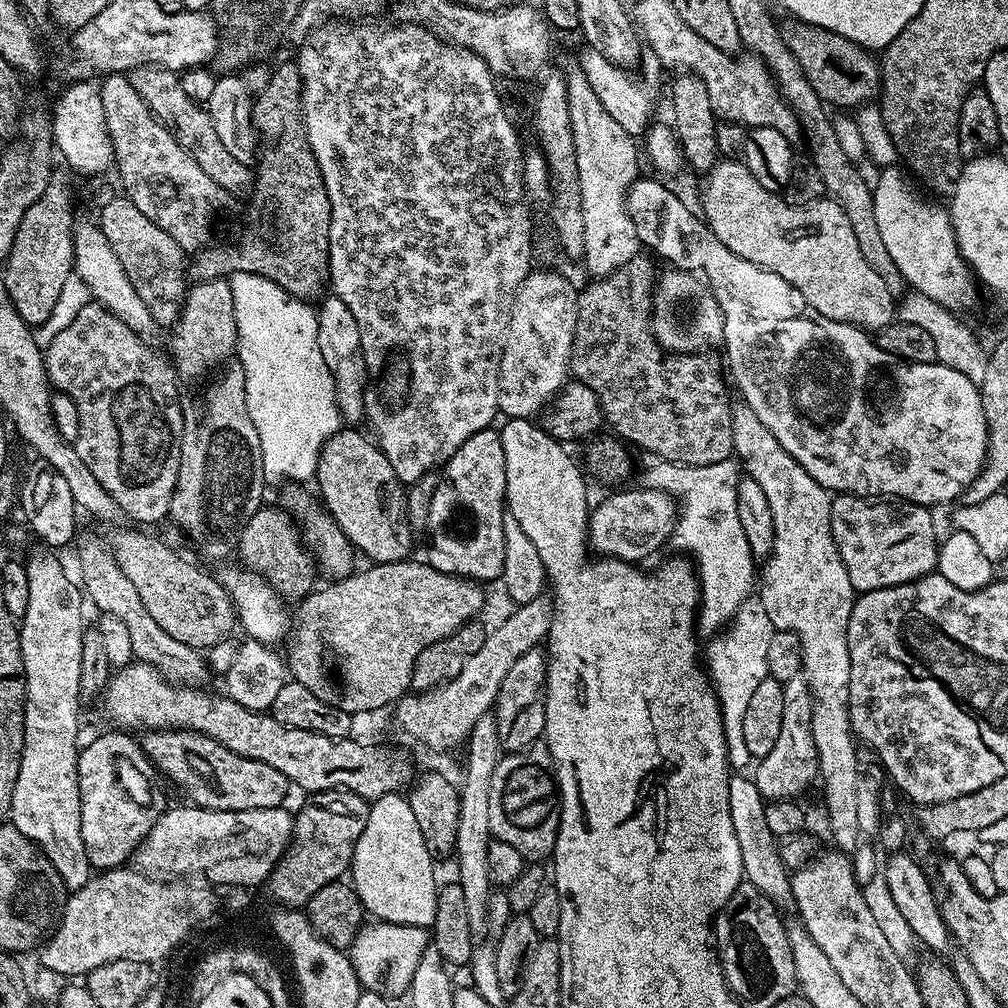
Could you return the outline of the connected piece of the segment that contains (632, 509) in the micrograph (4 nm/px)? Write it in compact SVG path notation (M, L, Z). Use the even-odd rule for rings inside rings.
M641 486L630 492L624 490L612 490L608 497L600 505L591 509L588 517L588 538L593 553L604 558L614 560L626 560L629 562L644 562L647 556L652 556L663 544L669 543L672 531L676 528L676 517L678 515L678 504L673 493L664 492L661 488L650 488Z

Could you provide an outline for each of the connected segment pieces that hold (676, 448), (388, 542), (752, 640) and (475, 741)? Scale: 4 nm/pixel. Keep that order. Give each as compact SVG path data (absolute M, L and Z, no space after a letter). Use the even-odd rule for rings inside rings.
M639 254L626 262L625 265L622 265L620 269L614 270L608 276L593 279L590 282L593 284L588 284L584 289L582 287L579 289L577 295L577 326L572 346L571 375L575 379L581 380L586 386L590 386L590 390L594 390L594 394L600 403L600 408L604 412L607 427L609 429L612 427L613 430L611 429L611 431L621 441L627 442L629 445L637 444L638 447L645 448L648 452L653 452L656 458L673 466L697 468L698 466L710 466L714 462L722 462L729 459L734 452L732 447L732 410L734 400L728 397L729 385L726 380L726 385L724 385L724 380L720 377L720 372L716 369L715 362L710 358L711 355L669 354L656 343L656 337L652 334L652 293L658 279L658 268L655 268L647 258L649 259L647 255Z
M341 427L322 446L314 477L314 484L320 487L319 499L363 559L372 564L409 559L414 530L408 524L400 480L375 439L356 431L360 430Z
M750 598L740 605L735 618L727 628L707 641L706 668L709 679L719 698L722 714L723 736L727 746L729 767L734 770L744 770L754 757L750 754L743 735L743 719L746 718L747 707L759 683L769 679L769 663L767 651L776 629L765 612L758 598Z
M489 714L474 722L474 730L466 741L468 748L468 769L464 772L464 788L459 789L460 809L458 810L458 838L454 861L460 867L458 882L462 886L462 894L466 897L466 910L470 917L470 930L480 934L483 928L489 927L488 900L494 893L494 885L490 878L490 866L486 866L488 842L492 836L490 830L490 778L494 766L500 760L502 749L498 742L498 726L495 715Z

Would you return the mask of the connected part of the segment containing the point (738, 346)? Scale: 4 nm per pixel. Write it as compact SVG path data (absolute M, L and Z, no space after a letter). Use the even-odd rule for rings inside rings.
M639 178L635 180L634 183L628 188L627 203L629 216L634 222L634 227L637 231L638 238L640 239L641 245L643 245L645 249L649 248L649 250L647 249L649 253L657 252L662 259L669 260L667 263L671 265L671 267L681 270L699 270L702 273L703 279L706 281L708 287L712 289L714 298L722 310L722 318L724 319L724 342L722 345L722 351L728 355L728 368L730 371L732 371L733 380L731 380L731 383L734 385L734 388L734 383L736 383L736 388L738 391L740 391L739 399L743 401L743 403L748 404L750 406L750 410L754 410L754 414L758 414L758 419L762 421L762 426L766 426L766 430L770 430L770 434L774 434L774 438L778 438L778 442L782 442L784 449L787 450L789 454L792 455L792 457L794 457L795 460L798 461L799 464L804 467L804 469L806 469L811 476L814 477L814 479L816 479L824 488L831 490L833 493L851 494L853 496L862 496L865 498L895 498L897 500L906 500L909 504L922 504L925 506L933 506L932 504L948 504L951 502L951 500L959 501L961 497L963 497L964 491L971 486L971 484L974 482L974 478L984 468L984 459L988 457L988 427L986 426L986 414L982 410L982 398L980 397L980 389L977 384L970 381L969 378L966 378L966 375L959 373L958 370L951 369L947 362L937 362L934 364L909 364L907 362L896 362L893 363L894 366L892 368L892 404L894 407L896 407L896 409L894 409L893 412L886 413L885 416L880 416L879 406L872 401L872 399L874 399L876 396L875 390L872 388L867 388L867 386L864 384L860 384L856 389L852 389L852 368L848 364L840 364L840 352L838 349L836 349L836 344L864 344L867 342L867 340L869 343L869 333L864 330L858 330L857 325L843 324L842 322L831 320L822 314L818 314L817 312L809 310L806 298L797 290L797 288L795 288L793 284L786 282L786 278L782 278L776 272L773 272L771 267L750 262L739 251L731 252L731 250L728 249L727 246L724 245L723 242L720 241L719 238L716 237L715 234L712 233L711 230L708 229L707 226L704 225L703 222L691 212L690 209L688 209L687 202L684 201L682 197L675 196L675 194L663 184L665 181L663 179L660 180L645 180L645 178Z

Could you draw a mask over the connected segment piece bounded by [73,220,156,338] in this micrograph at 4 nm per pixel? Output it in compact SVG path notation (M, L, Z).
M84 220L73 227L73 269L75 275L90 289L91 297L114 313L124 325L135 334L148 338L156 323L142 298L134 290L133 284L122 270L122 264L114 254L113 248L102 234L99 225Z

